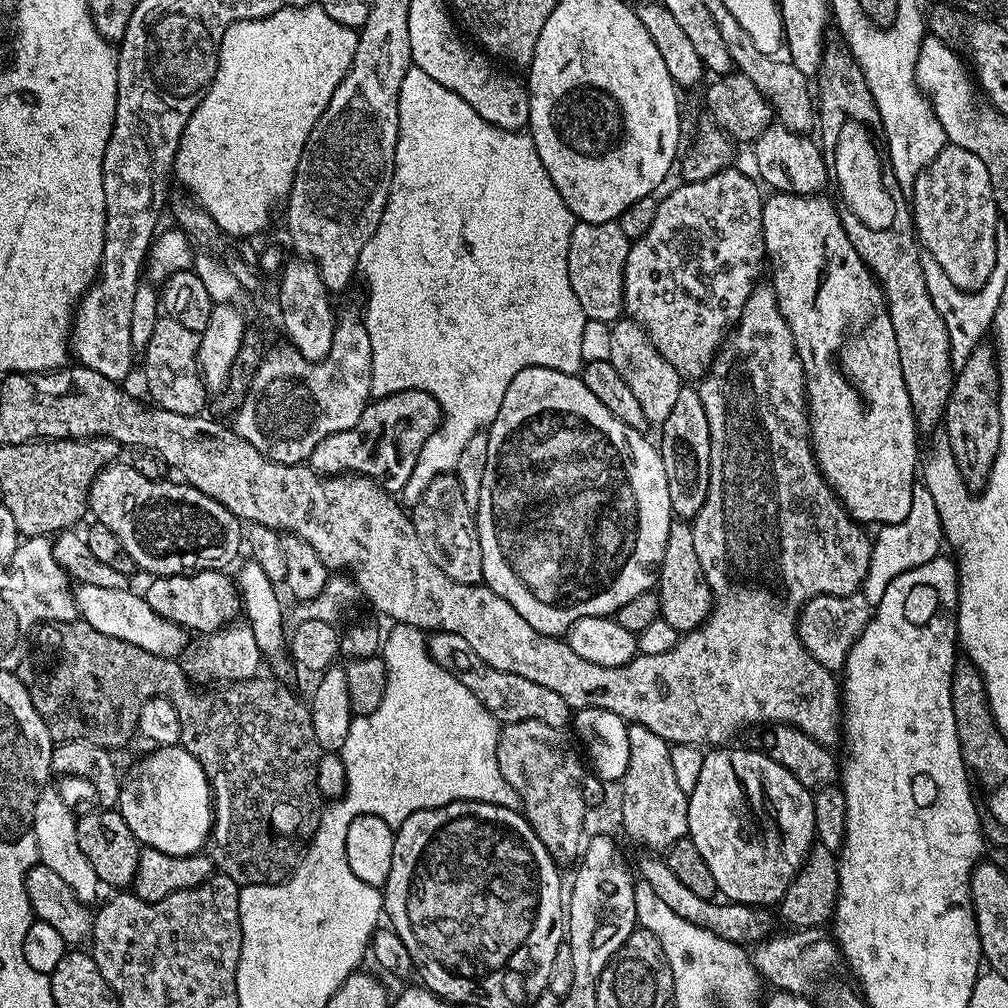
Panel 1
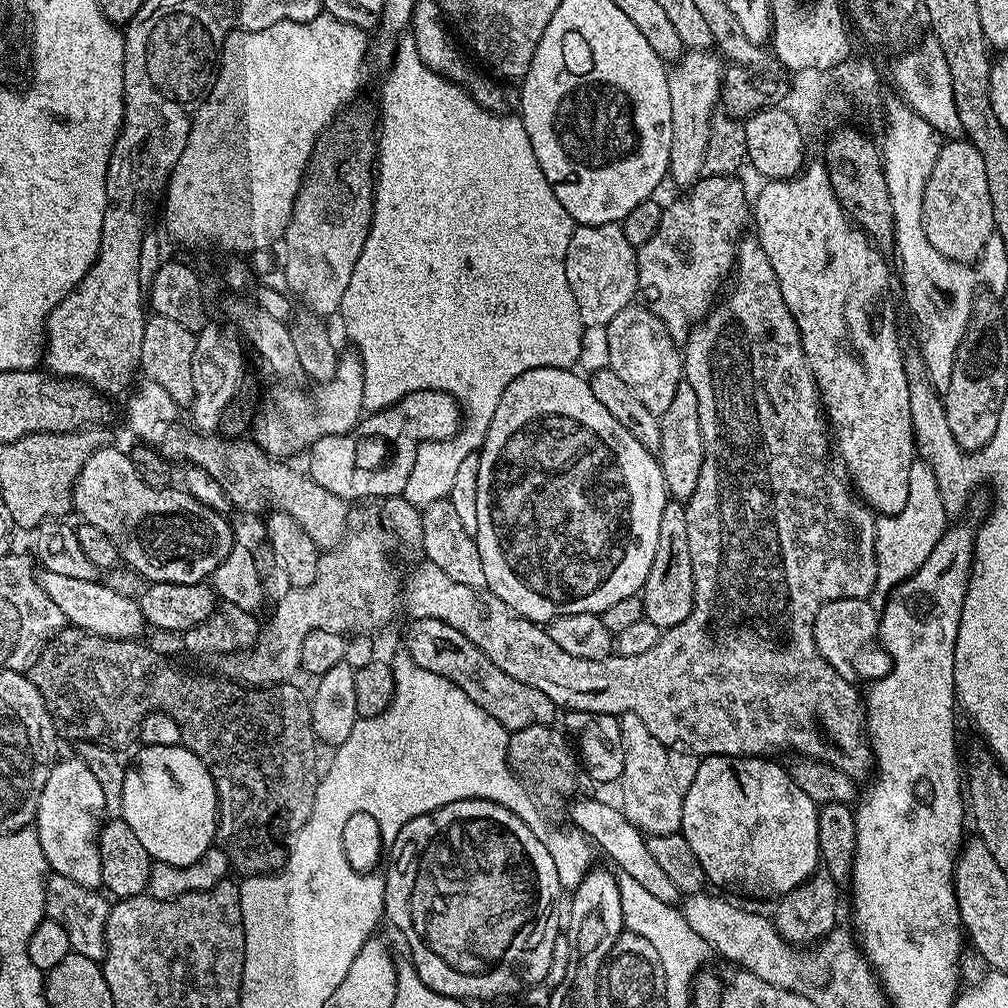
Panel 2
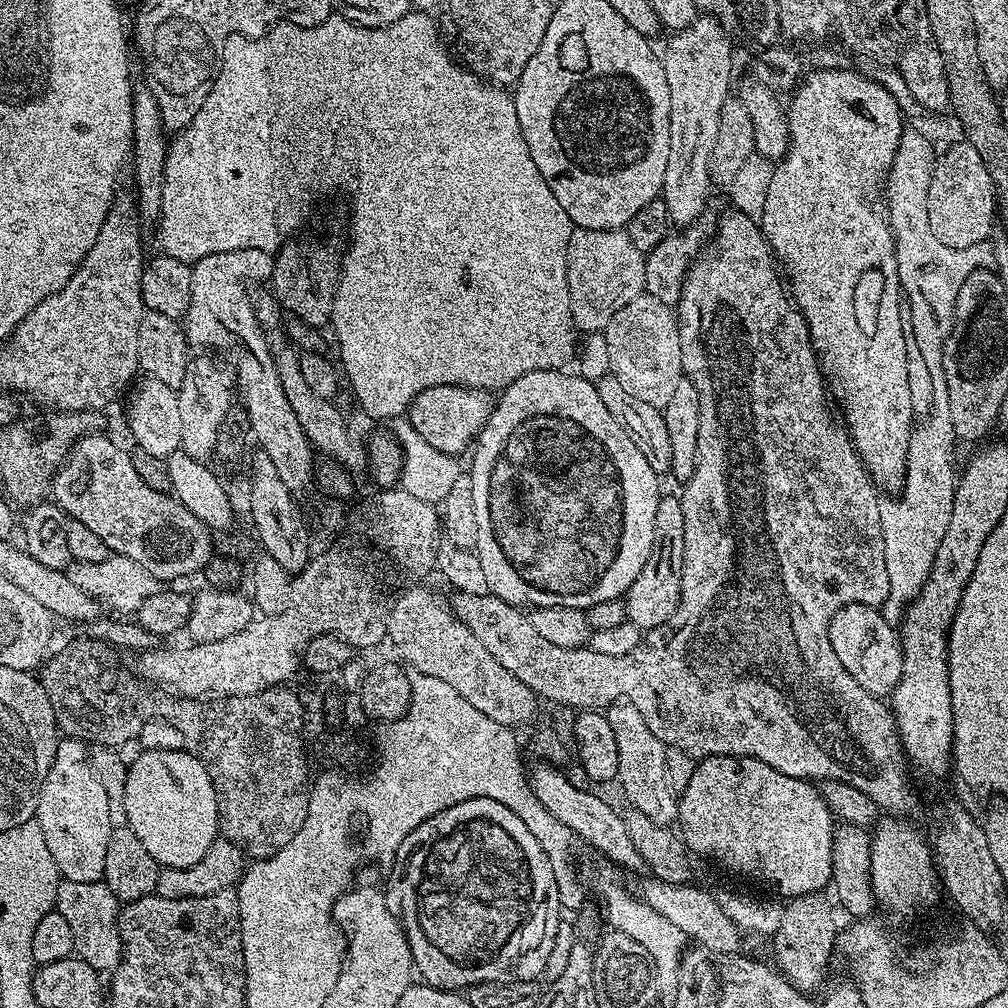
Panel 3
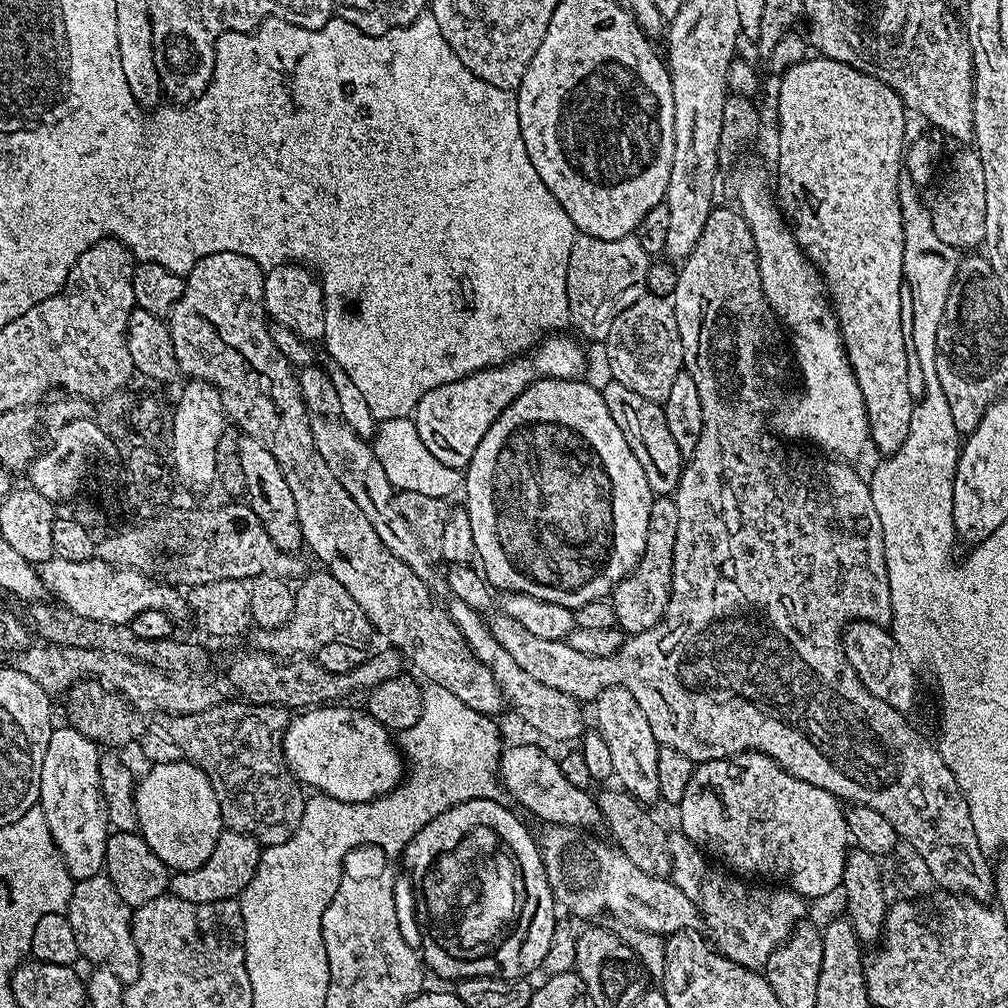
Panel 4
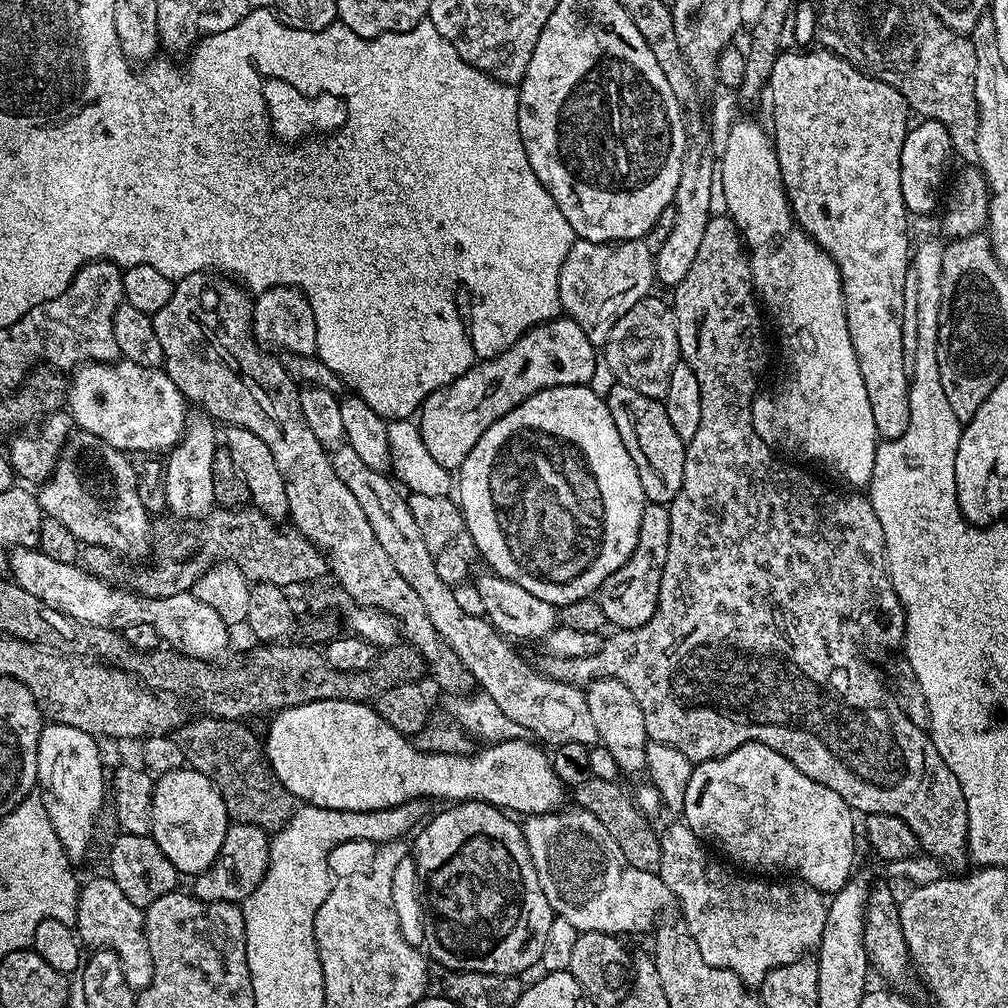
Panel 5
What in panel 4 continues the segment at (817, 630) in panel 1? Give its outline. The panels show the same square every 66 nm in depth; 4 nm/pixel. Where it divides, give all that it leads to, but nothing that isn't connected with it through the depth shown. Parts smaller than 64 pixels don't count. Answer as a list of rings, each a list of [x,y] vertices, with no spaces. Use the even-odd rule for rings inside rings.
[[[854,620],[845,628],[842,639],[846,658],[850,662],[850,666],[854,666],[854,670],[862,684],[866,686],[866,690],[870,690],[870,694],[874,694],[874,698],[882,698],[882,702],[894,706],[894,710],[905,714],[911,713],[911,708],[916,704],[916,672],[912,669],[913,661],[908,653],[903,652],[898,646],[891,631],[885,625],[876,624],[873,620]]]

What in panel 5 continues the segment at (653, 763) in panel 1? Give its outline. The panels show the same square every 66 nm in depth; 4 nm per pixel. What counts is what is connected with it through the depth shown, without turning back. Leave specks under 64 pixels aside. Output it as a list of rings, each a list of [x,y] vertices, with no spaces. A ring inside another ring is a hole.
[[[612,676],[601,680],[594,680],[587,685],[584,692],[586,706],[590,706],[590,718],[594,718],[596,735],[599,743],[606,750],[610,750],[610,758],[626,777],[636,776],[646,769],[646,750],[650,743],[646,730],[646,718],[642,718],[642,706],[634,702],[634,694],[622,682],[618,682]]]

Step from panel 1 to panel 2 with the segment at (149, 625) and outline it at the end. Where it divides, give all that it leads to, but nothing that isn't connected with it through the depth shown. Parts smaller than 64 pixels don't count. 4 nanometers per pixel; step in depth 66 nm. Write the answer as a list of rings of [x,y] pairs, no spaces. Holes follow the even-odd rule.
[[[41,571],[38,579],[42,590],[50,594],[50,602],[55,602],[62,610],[65,621],[71,627],[82,628],[95,636],[105,636],[111,640],[134,640],[143,637],[146,621],[139,603],[112,588],[100,584],[99,579],[83,580],[82,578],[66,578],[66,574],[54,574]]]

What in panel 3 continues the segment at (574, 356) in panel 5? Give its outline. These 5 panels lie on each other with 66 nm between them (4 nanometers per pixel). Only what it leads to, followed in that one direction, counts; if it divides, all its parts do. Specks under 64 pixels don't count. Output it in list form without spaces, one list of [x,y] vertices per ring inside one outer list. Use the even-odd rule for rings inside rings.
[[[443,384],[430,386],[419,392],[408,407],[406,420],[412,423],[415,434],[421,441],[428,443],[442,454],[459,457],[459,452],[467,453],[473,447],[474,441],[479,437],[484,424],[490,418],[494,407],[494,396],[488,390],[473,390]]]

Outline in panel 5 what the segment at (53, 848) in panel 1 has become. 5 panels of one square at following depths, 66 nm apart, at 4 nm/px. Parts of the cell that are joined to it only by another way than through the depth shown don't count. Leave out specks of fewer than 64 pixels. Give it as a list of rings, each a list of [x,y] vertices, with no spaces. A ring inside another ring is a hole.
[[[55,722],[45,723],[38,742],[38,795],[44,801],[58,842],[62,842],[73,862],[79,862],[87,854],[104,800],[106,804],[106,772],[104,776],[104,760],[96,744],[99,744],[97,737],[86,734],[86,730]]]

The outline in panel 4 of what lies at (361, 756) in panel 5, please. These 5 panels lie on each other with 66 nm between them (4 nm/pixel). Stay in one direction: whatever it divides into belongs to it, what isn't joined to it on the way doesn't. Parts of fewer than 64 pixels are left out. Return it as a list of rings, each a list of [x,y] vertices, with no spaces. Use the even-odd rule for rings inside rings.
[[[327,704],[305,709],[295,715],[285,727],[284,758],[299,783],[314,787],[321,795],[338,801],[361,804],[386,796],[400,783],[406,772],[402,753],[394,743],[393,733],[384,728],[367,711],[346,708],[344,704]],[[516,744],[513,748],[505,747],[500,754],[498,775],[504,791],[513,796],[532,816],[537,816],[548,826],[570,826],[596,830],[601,827],[600,811],[596,797],[589,789],[573,786],[562,774],[560,761],[554,755],[543,752],[536,744]]]

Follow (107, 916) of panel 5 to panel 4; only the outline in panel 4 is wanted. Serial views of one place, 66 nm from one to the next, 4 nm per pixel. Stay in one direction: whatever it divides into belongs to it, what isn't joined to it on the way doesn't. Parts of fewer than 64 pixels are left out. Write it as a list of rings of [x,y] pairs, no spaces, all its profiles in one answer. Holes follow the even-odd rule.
[[[106,874],[78,880],[72,885],[66,915],[74,928],[79,955],[92,966],[110,969],[125,985],[140,977],[140,955],[132,937],[132,913],[133,909],[122,902],[118,890],[114,890],[114,882]]]

